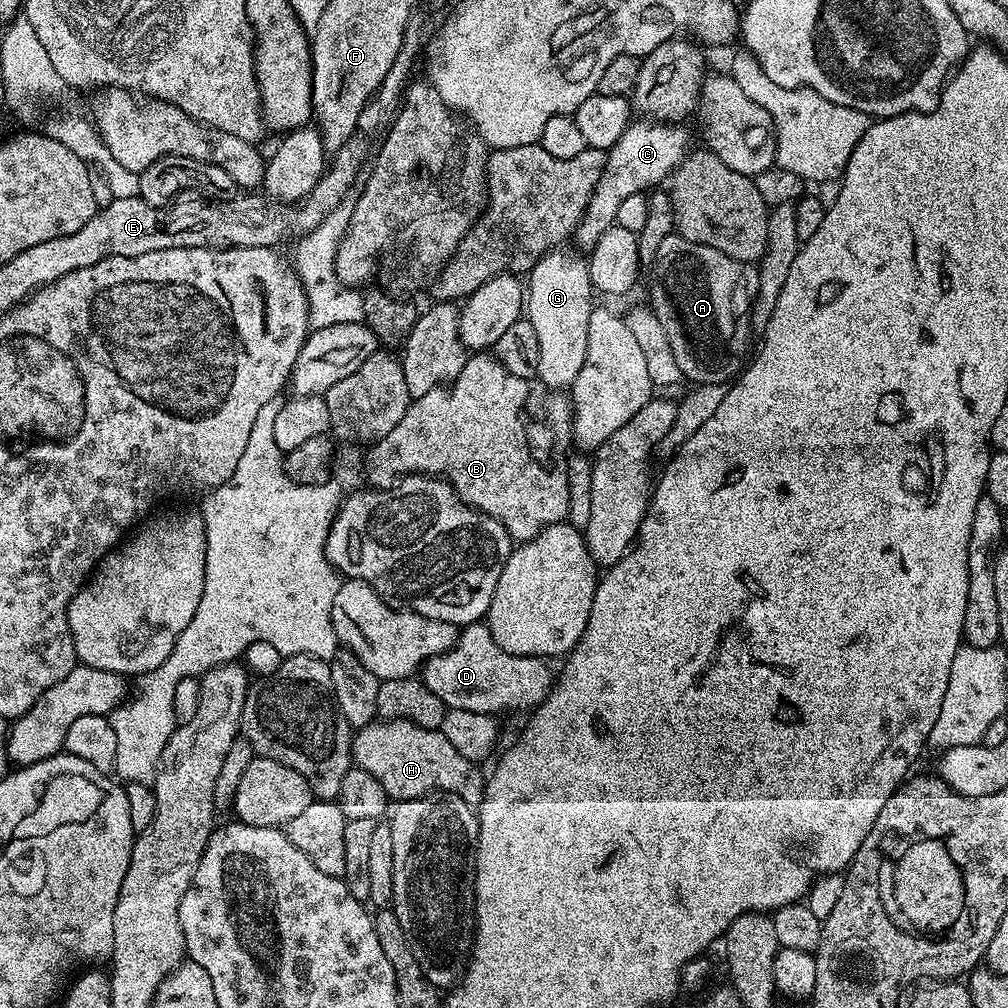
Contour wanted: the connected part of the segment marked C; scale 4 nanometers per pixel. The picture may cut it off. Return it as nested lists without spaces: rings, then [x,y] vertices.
[[[636,118],[628,128],[614,142],[612,148],[607,149],[604,162],[604,173],[600,180],[595,181],[592,197],[588,200],[588,209],[580,220],[580,225],[575,225],[574,240],[581,244],[585,250],[591,250],[599,239],[616,224],[618,206],[630,194],[638,194],[645,190],[655,189],[669,179],[676,167],[684,161],[690,151],[688,145],[688,132],[676,122],[661,122],[651,118]]]

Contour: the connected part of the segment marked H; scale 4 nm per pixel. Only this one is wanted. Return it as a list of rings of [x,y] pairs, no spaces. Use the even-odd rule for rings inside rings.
[[[380,718],[373,723],[367,724],[364,728],[355,729],[354,735],[351,737],[351,759],[354,761],[355,767],[366,770],[370,774],[374,774],[374,778],[378,778],[378,782],[382,782],[382,786],[386,790],[386,794],[396,802],[425,796],[426,793],[437,790],[458,794],[466,803],[473,806],[479,805],[484,798],[484,785],[486,783],[485,773],[480,773],[481,769],[477,767],[477,765],[471,764],[469,760],[462,758],[462,754],[458,754],[458,750],[454,750],[454,746],[450,746],[450,742],[444,736],[443,731],[434,728],[423,728],[409,720],[385,720]]]

